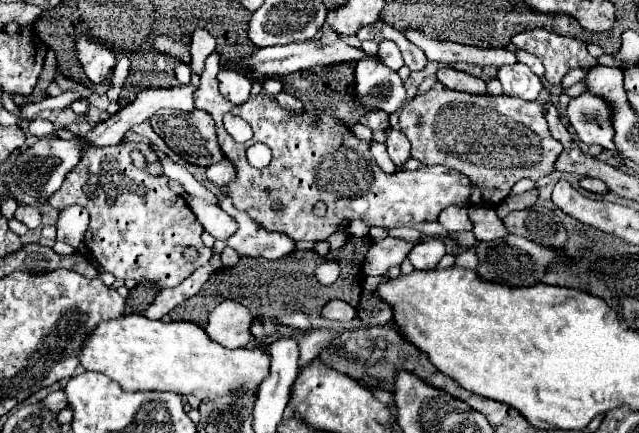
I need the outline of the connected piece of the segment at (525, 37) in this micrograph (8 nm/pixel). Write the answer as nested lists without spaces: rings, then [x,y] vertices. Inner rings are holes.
[[[529,30],[513,36],[511,40],[519,50],[535,54],[543,66],[545,66],[545,80],[549,86],[557,88],[561,84],[561,78],[571,68],[587,68],[591,70],[597,66],[597,60],[589,56],[585,42],[559,36],[549,30]]]

